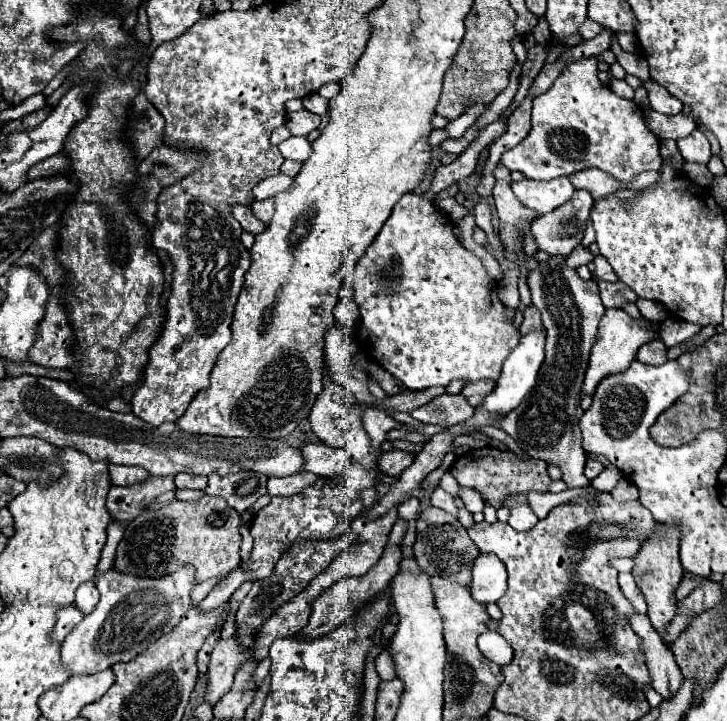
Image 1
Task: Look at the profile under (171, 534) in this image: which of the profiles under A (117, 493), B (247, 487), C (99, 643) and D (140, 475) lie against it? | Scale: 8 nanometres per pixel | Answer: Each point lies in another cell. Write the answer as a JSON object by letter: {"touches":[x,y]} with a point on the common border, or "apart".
{"A":{"touches":[140,514]},"B":{"touches":[224,501]},"C":{"touches":[157,578]},"D":"apart"}

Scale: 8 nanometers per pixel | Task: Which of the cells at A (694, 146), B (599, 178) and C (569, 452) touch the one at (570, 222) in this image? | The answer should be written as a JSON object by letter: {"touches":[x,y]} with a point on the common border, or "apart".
{"A":"apart","B":{"touches":[586,191]},"C":{"touches":[559,254]}}

